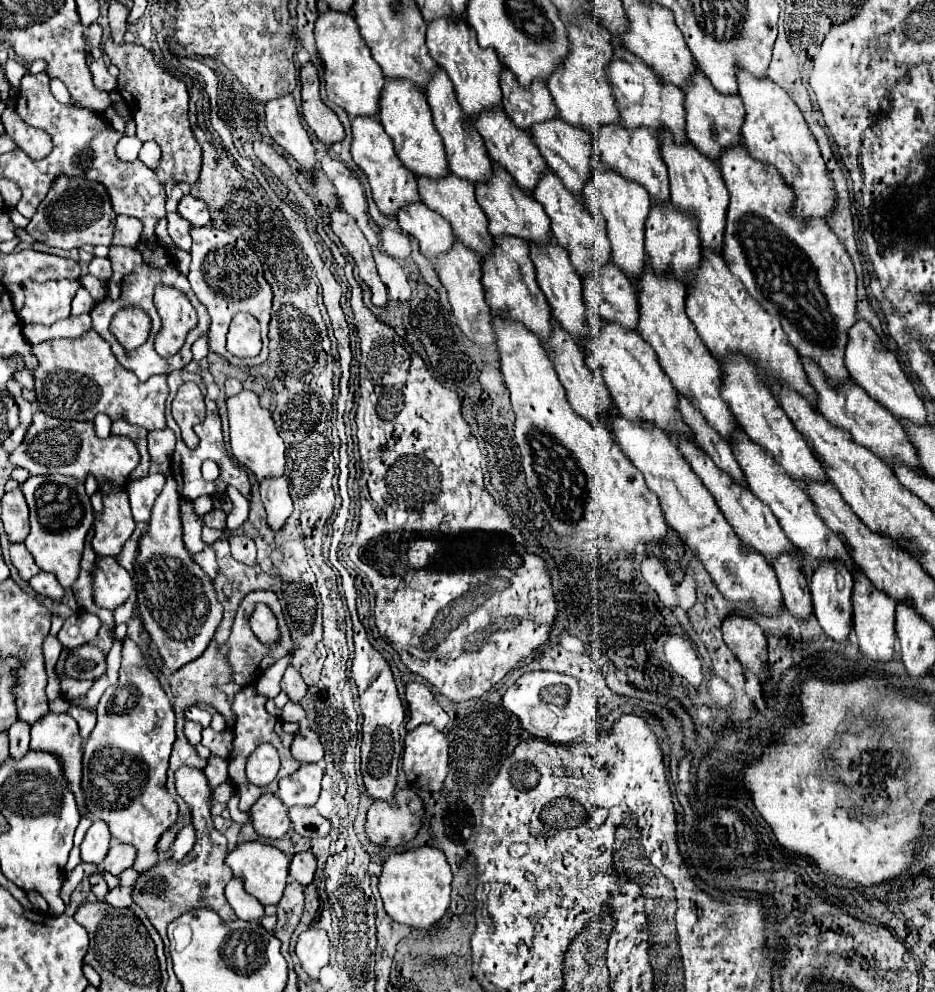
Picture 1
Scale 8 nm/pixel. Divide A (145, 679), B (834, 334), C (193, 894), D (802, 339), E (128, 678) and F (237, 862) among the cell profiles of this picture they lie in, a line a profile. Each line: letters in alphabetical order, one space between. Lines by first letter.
A E
B D
C
F

